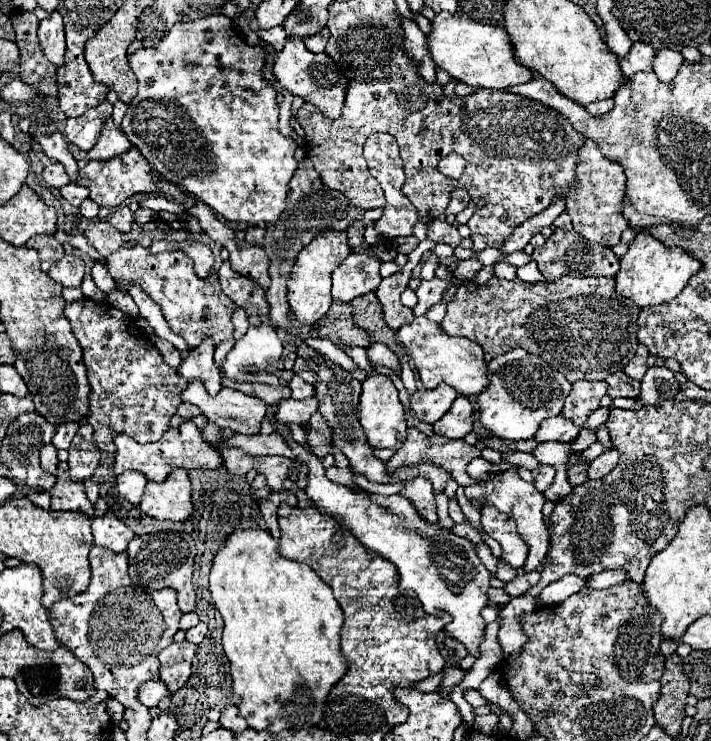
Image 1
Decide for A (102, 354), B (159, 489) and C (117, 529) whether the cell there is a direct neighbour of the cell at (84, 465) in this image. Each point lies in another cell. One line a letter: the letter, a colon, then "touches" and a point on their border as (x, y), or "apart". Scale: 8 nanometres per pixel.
A: touches (93, 435)
B: apart
C: apart

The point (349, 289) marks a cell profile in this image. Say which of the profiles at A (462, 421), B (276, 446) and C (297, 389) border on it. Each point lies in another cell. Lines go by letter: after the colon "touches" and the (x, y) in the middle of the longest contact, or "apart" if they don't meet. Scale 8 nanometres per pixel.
A: apart
B: apart
C: apart

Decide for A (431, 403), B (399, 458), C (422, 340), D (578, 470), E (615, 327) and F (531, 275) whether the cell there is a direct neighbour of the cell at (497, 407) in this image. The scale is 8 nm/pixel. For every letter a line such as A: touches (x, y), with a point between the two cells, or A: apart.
A: apart
B: apart
C: touches (488, 379)
D: apart
E: touches (537, 356)
F: apart

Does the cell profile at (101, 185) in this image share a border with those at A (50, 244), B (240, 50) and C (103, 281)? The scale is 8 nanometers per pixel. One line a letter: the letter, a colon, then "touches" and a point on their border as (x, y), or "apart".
A: apart
B: touches (147, 161)
C: apart

